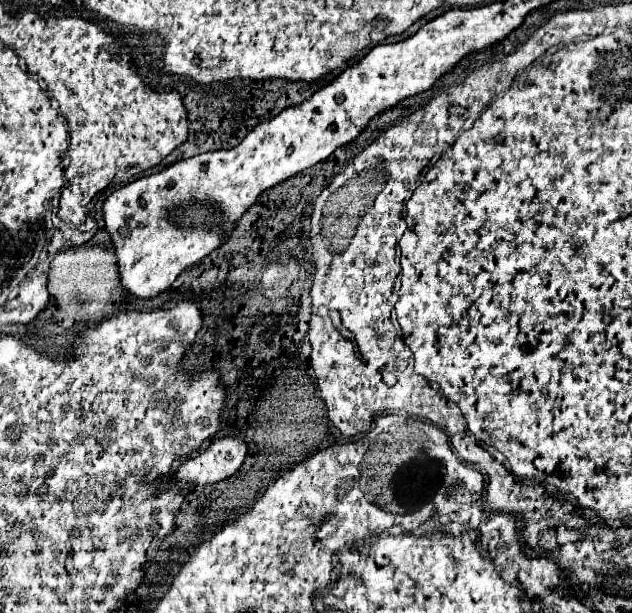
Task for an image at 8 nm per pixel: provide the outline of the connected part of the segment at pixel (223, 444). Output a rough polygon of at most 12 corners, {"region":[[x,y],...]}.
{"region":[[222,438],[182,464],[178,482],[214,484],[236,474],[248,444]]}

